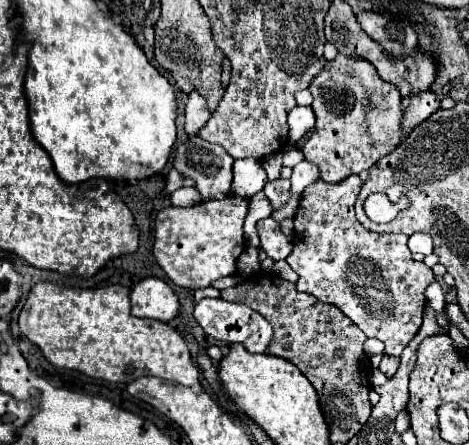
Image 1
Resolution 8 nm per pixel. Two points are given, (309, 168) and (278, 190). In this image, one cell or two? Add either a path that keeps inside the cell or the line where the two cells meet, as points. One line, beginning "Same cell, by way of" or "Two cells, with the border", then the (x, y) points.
Two cells, with the border (273, 213), (275, 211), (282, 210), (282, 208), (284, 208), (284, 206), (286, 206), (286, 204), (289, 202), (292, 185), (290, 179)

